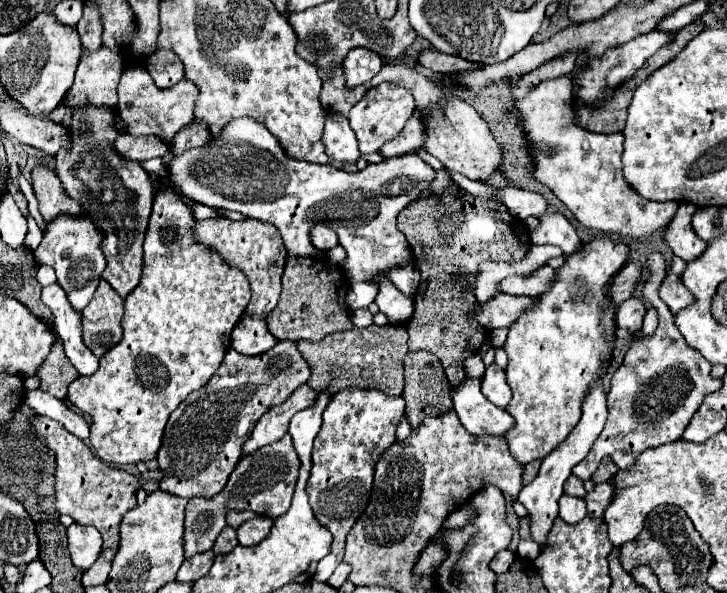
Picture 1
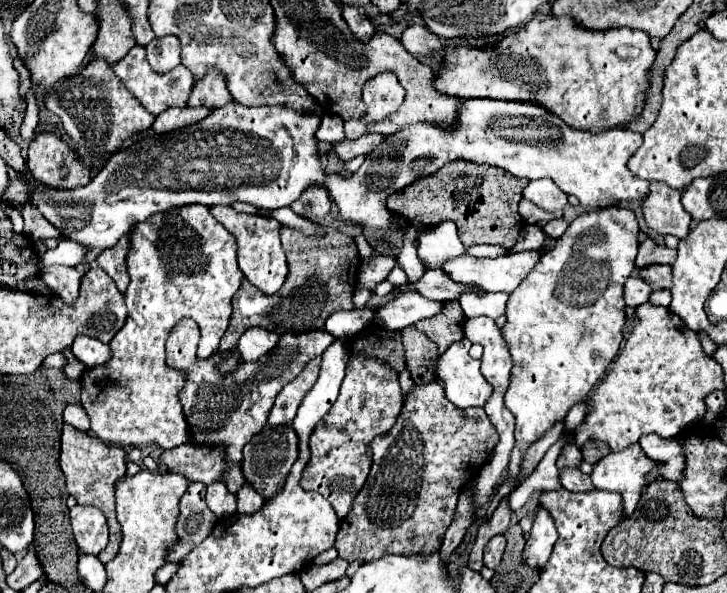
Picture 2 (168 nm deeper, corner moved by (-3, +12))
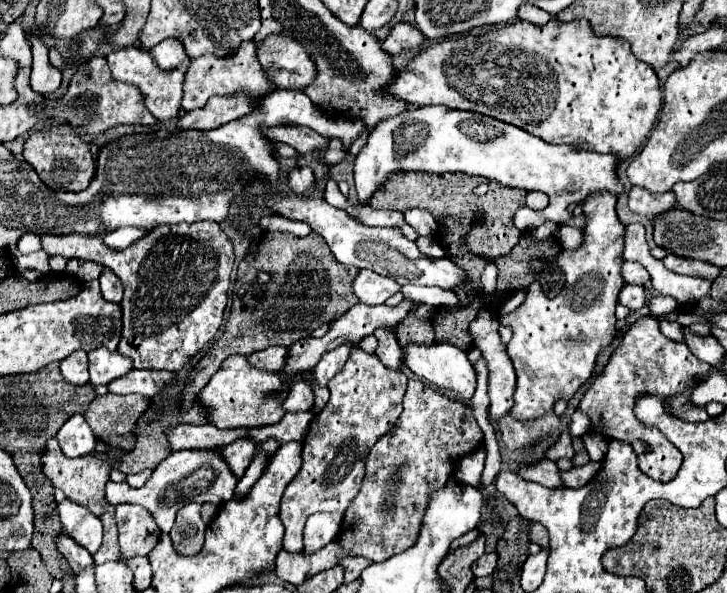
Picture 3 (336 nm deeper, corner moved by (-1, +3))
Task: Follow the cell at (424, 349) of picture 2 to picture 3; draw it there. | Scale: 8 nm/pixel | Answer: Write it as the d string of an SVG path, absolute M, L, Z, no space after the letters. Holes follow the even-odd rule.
M413 309L413 313L409 317L405 317L405 321L401 321L397 325L397 339L401 343L401 347L405 347L409 341L415 341L415 343L423 343L423 345L431 345L435 341L435 335L433 335L433 325L431 321L421 321L417 317L417 309Z

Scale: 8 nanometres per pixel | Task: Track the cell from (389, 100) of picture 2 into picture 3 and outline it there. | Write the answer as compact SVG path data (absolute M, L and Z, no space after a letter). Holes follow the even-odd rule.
M331 139L329 145L327 145L325 149L321 149L317 155L319 155L319 159L321 159L325 165L331 167L331 165L337 165L337 163L343 161L345 151L343 151L343 145L341 145L339 139Z

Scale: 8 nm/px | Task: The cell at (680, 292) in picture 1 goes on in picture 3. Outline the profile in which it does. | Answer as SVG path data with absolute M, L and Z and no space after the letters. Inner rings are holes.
M629 261L623 263L621 277L623 277L625 283L631 283L631 285L647 285L651 281L651 277L649 277L645 267L641 267L637 263L629 263Z

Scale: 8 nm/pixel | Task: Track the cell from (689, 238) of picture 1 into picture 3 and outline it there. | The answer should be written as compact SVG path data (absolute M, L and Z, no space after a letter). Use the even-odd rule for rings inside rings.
M633 185L627 195L629 195L629 207L637 215L643 215L647 219L653 219L655 215L665 213L665 211L673 209L673 205L675 205L673 191L669 191L669 193L649 193L647 189Z

